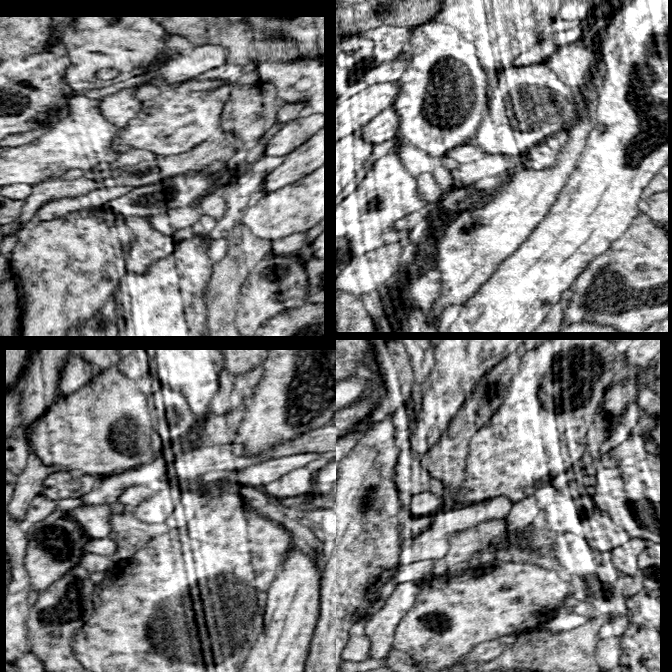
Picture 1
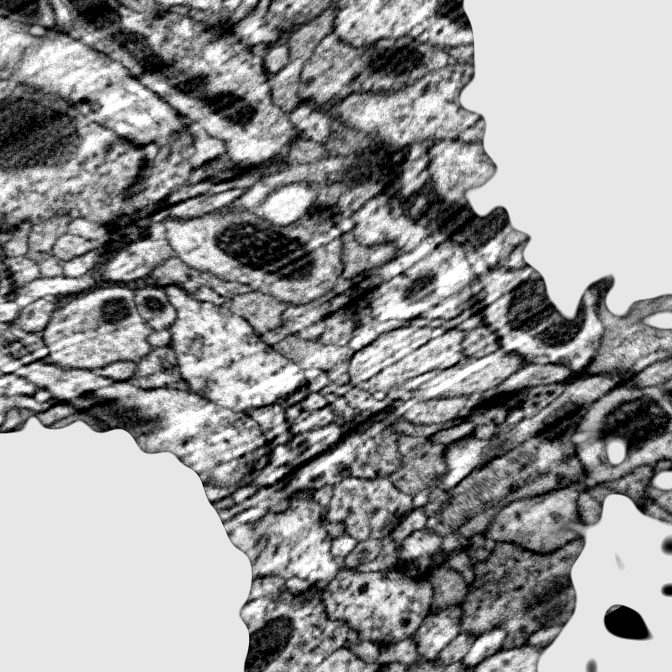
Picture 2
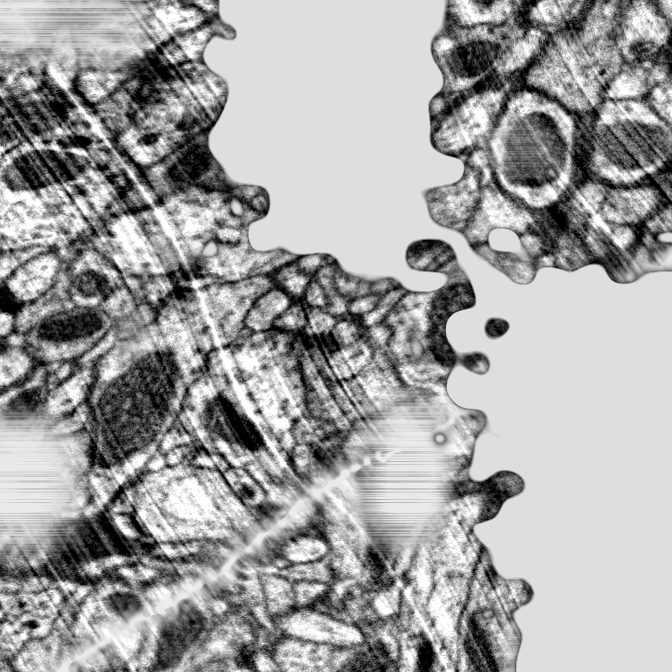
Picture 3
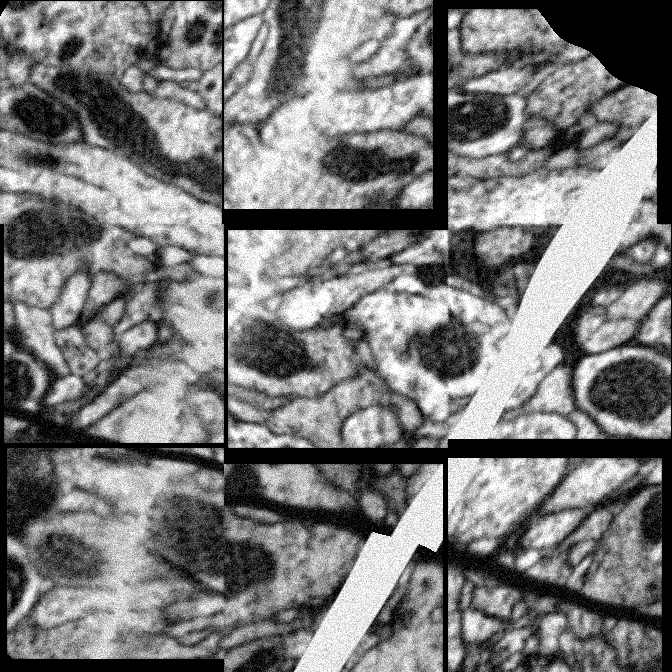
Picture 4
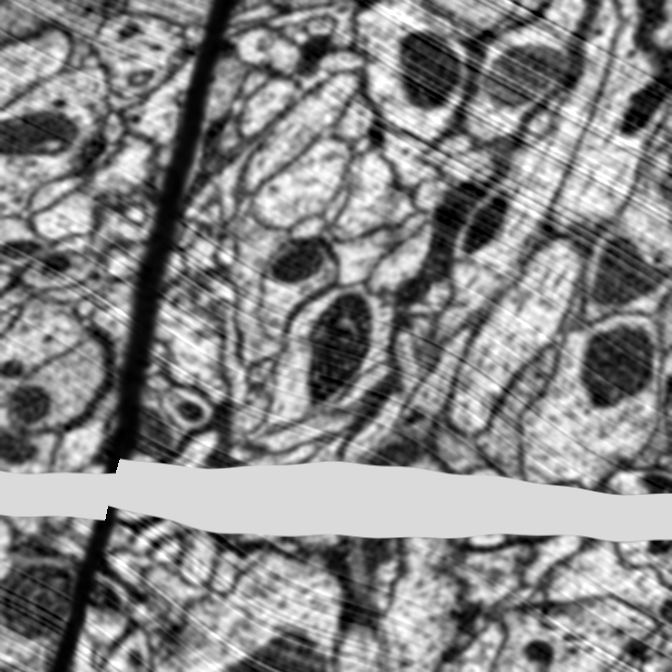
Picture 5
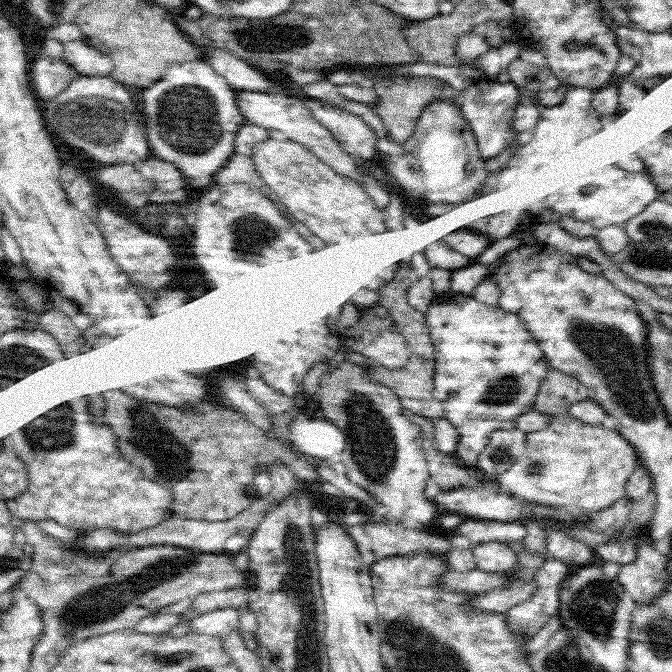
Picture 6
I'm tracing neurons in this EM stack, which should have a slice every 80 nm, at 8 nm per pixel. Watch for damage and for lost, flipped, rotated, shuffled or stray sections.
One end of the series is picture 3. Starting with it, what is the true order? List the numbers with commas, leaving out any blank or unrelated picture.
3, 4, 6, 2, 1, 5

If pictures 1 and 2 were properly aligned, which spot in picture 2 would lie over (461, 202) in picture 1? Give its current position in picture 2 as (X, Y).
(482, 226)

